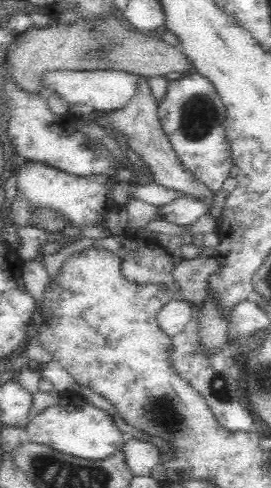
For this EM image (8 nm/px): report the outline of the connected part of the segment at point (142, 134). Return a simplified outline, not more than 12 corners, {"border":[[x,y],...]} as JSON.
{"border":[[148,75],[114,115],[154,182],[212,213],[216,193],[180,162],[160,125]]}

